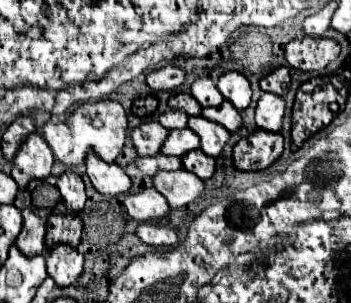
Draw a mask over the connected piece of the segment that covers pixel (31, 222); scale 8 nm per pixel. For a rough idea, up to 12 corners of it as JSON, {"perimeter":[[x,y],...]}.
{"perimeter":[[22,210],[24,224],[16,238],[22,254],[42,254],[46,220]]}

